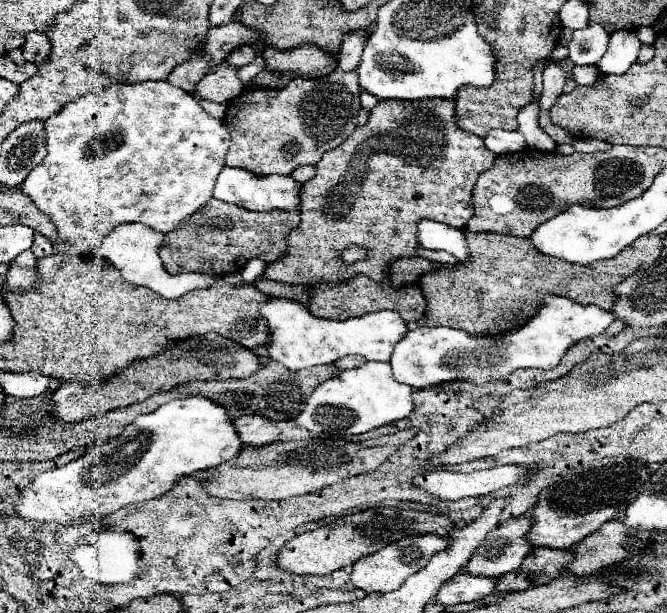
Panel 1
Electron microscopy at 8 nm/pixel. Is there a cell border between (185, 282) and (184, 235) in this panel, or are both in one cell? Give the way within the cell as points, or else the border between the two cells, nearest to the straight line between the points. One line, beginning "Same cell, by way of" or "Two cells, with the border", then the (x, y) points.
Two cells, with the border (166, 233), (163, 245), (159, 248), (159, 256), (163, 261), (164, 269), (169, 274), (201, 273), (209, 274), (209, 276), (223, 276), (241, 273)

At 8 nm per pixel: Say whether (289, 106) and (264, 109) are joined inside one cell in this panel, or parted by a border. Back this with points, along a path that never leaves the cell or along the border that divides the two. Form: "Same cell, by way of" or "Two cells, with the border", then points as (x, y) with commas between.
Same cell, by way of (277, 111)

